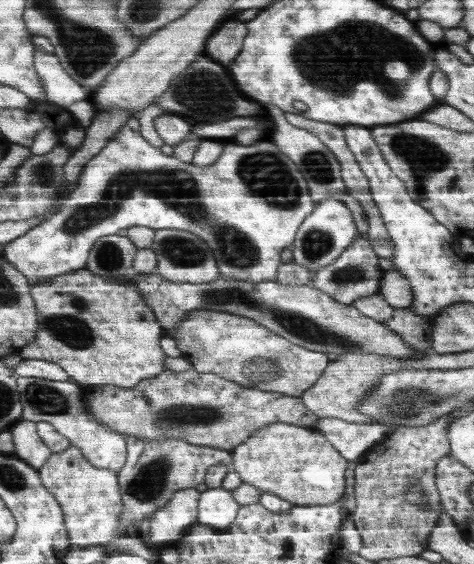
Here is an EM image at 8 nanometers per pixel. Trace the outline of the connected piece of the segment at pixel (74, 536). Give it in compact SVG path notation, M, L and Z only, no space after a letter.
M72 445L68 451L54 453L50 461L40 468L44 486L61 504L67 518L68 535L74 547L109 547L120 537L130 537L134 531L122 533L120 521L124 510L120 472L102 469L94 465L83 453L83 449Z

